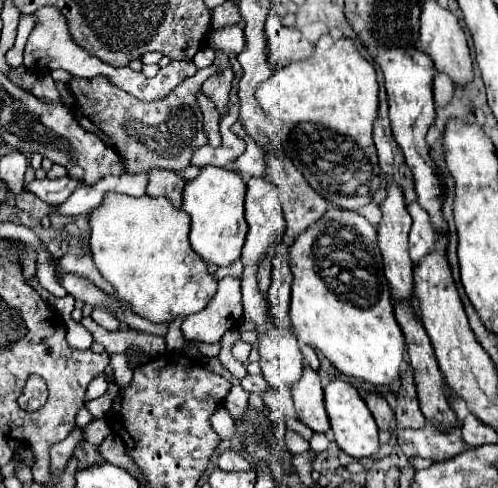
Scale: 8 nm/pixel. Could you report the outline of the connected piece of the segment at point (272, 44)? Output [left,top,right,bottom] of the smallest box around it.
[264,14,312,66]

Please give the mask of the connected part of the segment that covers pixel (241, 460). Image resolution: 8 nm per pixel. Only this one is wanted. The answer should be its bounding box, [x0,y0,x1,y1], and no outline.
[218,450,250,470]

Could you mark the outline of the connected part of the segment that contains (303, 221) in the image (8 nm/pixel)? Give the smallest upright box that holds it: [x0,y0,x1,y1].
[266,154,326,240]

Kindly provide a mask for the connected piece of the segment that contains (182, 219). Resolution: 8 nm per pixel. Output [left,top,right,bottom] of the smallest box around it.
[88,192,216,322]

